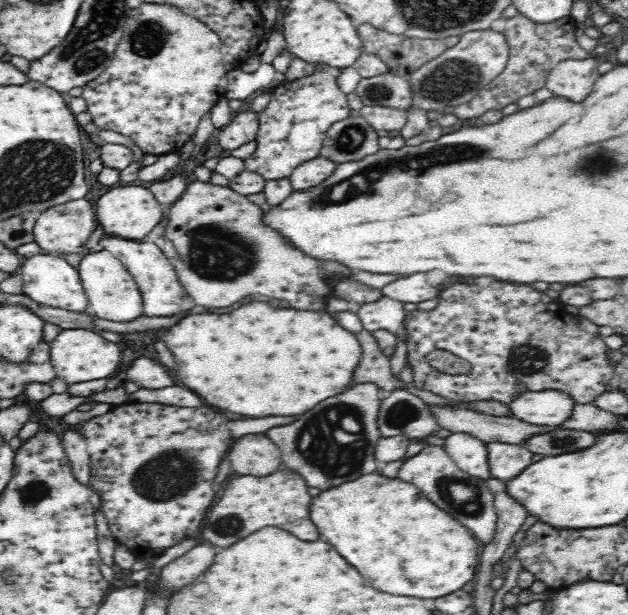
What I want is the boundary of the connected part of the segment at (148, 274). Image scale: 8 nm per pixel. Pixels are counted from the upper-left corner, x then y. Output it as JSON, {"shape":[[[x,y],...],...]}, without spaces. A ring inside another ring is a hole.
{"shape":[[[103,234],[100,244],[111,254],[114,254],[135,279],[142,294],[143,312],[147,316],[175,316],[185,313],[195,305],[195,301],[181,285],[175,267],[165,253],[154,242],[145,240],[127,240]]]}

